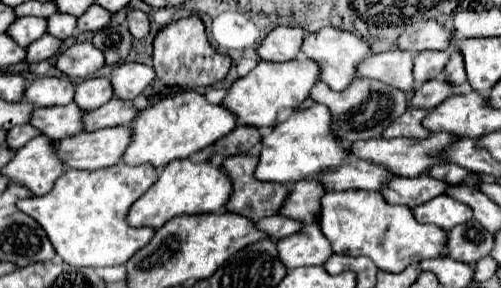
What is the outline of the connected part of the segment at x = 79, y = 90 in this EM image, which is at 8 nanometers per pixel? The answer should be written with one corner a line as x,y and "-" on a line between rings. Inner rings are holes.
90,78
76,86
74,102
82,110
96,110
98,106
104,106
106,102
110,102
110,98
114,98
110,80
108,78

